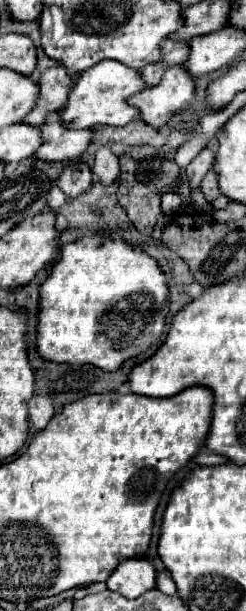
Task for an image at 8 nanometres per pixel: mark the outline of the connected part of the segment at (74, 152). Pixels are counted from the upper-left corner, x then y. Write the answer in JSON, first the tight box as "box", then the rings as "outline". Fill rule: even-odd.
{"box":[34,112,94,162],"outline":[[[50,112],[46,122],[40,126],[42,146],[36,150],[34,158],[42,162],[58,162],[58,160],[76,160],[88,148],[94,130],[66,130],[62,122],[58,122],[58,112]]]}

